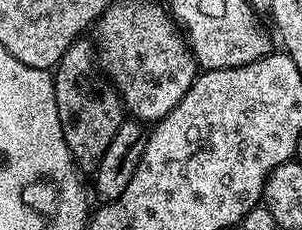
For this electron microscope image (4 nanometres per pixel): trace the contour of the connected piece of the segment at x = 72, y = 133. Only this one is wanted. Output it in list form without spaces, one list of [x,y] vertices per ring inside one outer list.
[[[73,41],[68,51],[64,51],[58,60],[52,76],[56,87],[56,111],[60,115],[60,131],[64,131],[64,143],[68,143],[68,151],[72,151],[79,170],[93,171],[98,168],[104,151],[108,151],[108,143],[116,139],[116,131],[120,131],[124,106],[122,94],[115,89],[114,82],[107,78],[95,46],[87,41]]]

